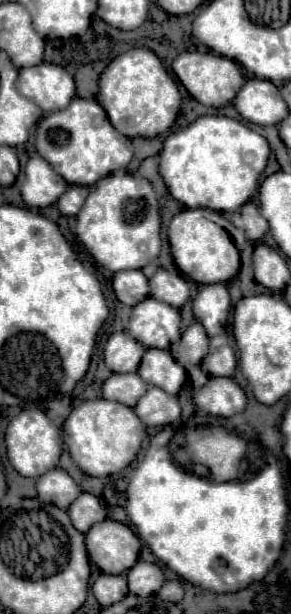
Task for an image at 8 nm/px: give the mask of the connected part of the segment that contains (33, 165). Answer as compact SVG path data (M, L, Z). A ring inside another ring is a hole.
M32 156L26 162L24 174L26 178L20 192L24 202L32 208L46 208L54 204L68 188L64 178L60 178L60 174L56 174L52 166L48 166L48 162L44 162L40 156Z

